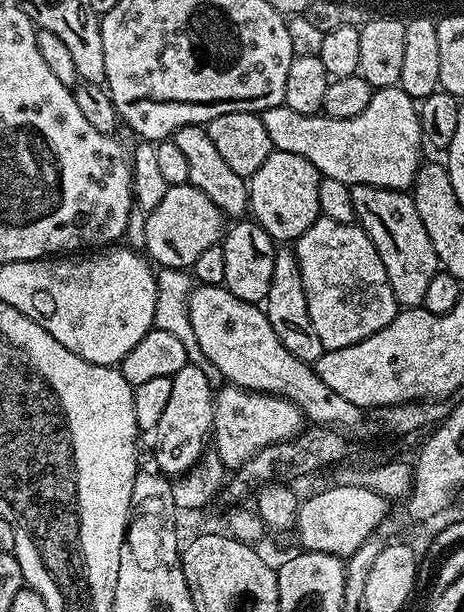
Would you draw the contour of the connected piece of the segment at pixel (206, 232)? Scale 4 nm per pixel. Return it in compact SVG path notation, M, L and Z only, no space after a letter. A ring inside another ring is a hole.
M185 182L176 187L168 187L161 205L146 212L145 251L160 268L177 267L189 269L201 257L209 245L220 245L225 234L225 216L201 189Z

